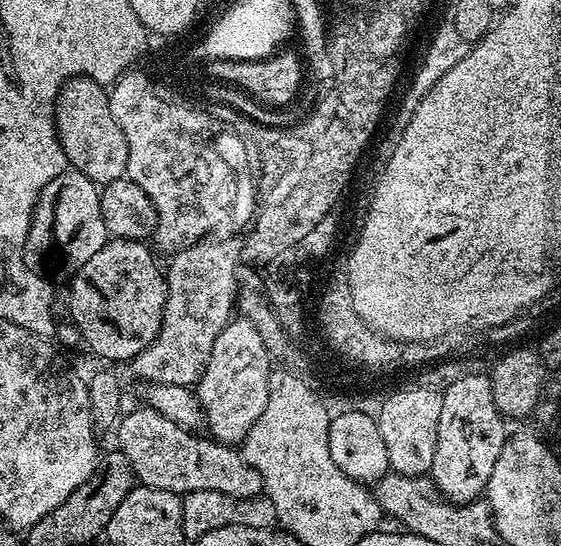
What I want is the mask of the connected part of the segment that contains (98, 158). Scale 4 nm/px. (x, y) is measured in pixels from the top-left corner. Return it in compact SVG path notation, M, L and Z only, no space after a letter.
M76 75L73 79L67 79L61 87L61 92L57 95L55 122L57 136L63 145L65 162L72 170L83 173L92 183L98 185L126 178L127 137L123 137L123 129L119 129L119 121L115 121L115 117L111 113L108 90L98 80L91 79L87 75Z

